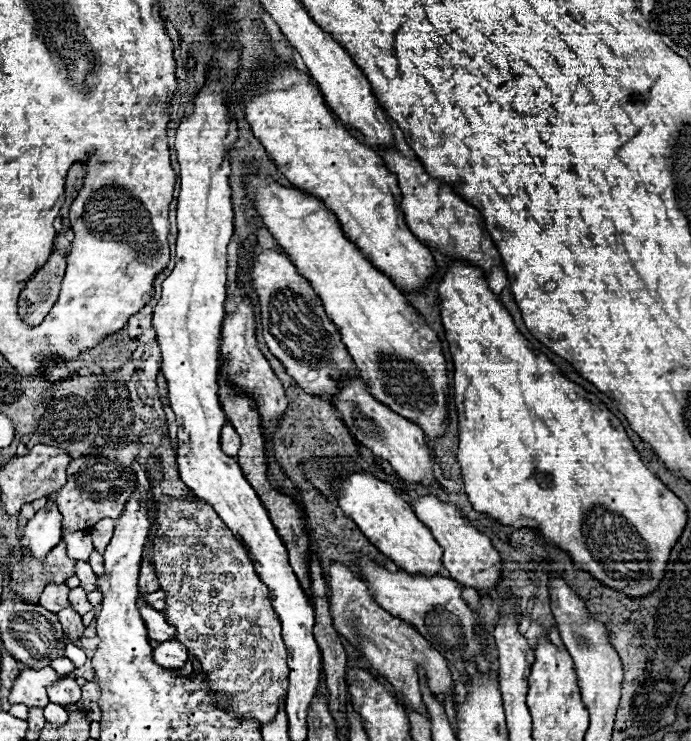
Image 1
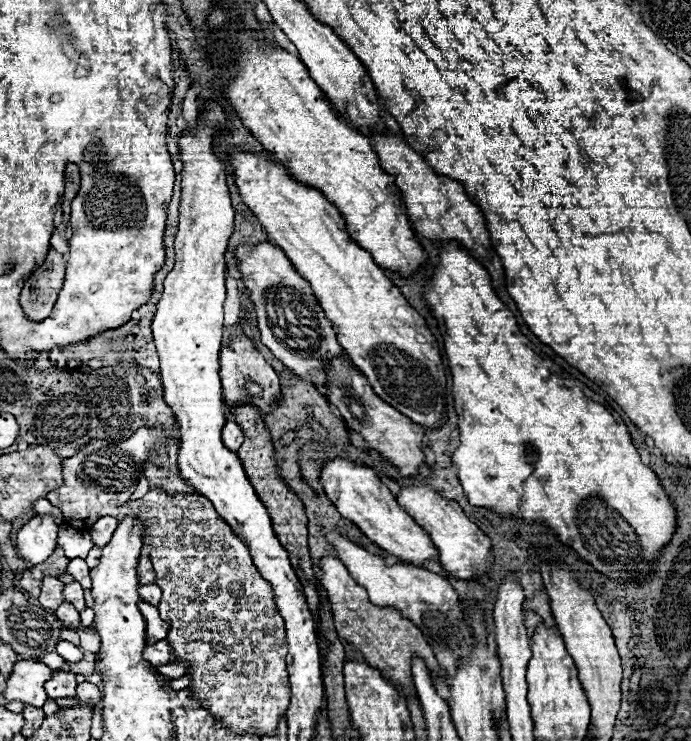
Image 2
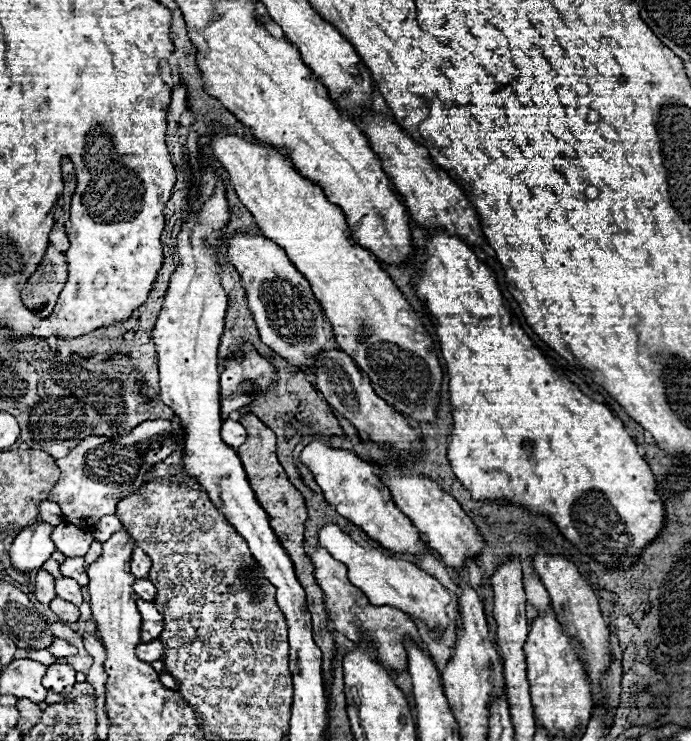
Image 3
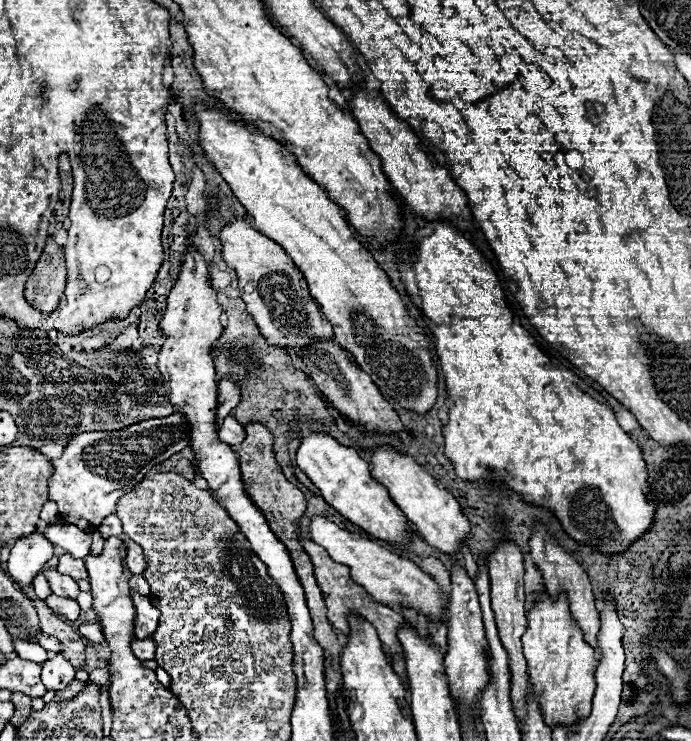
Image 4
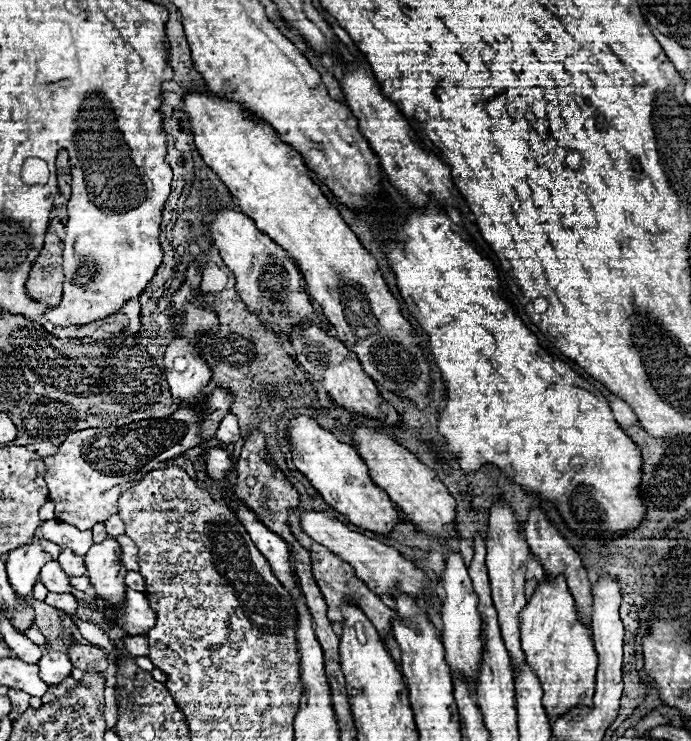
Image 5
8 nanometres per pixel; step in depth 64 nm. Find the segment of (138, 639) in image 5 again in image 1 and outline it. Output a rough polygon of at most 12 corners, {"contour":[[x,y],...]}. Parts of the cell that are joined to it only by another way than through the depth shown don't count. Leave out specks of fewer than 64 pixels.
{"contour":[[168,640],[152,650],[162,668],[178,668],[188,660],[186,648]]}

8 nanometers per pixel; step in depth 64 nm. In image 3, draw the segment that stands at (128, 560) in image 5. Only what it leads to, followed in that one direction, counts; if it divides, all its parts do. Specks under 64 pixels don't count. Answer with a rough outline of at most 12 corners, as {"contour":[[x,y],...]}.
{"contour":[[134,546],[130,572],[136,578],[148,578],[150,558]]}

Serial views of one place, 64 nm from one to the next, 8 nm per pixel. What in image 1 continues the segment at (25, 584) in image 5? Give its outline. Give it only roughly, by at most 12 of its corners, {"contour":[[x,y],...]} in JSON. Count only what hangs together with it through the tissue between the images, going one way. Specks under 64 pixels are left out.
{"contour":[[52,500],[22,530],[36,560],[60,542],[62,516]]}

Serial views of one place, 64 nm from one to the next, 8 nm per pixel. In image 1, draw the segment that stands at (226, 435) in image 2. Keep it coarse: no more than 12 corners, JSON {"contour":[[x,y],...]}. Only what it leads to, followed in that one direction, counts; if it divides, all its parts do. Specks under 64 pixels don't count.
{"contour":[[228,422],[222,428],[222,450],[236,456],[240,436]]}

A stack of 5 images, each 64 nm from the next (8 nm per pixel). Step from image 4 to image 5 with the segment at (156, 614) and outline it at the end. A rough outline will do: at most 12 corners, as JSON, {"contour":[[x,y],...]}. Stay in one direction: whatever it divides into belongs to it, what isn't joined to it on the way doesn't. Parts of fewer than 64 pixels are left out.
{"contour":[[126,590],[120,610],[88,604],[130,636],[146,634],[156,614],[142,592]]}

